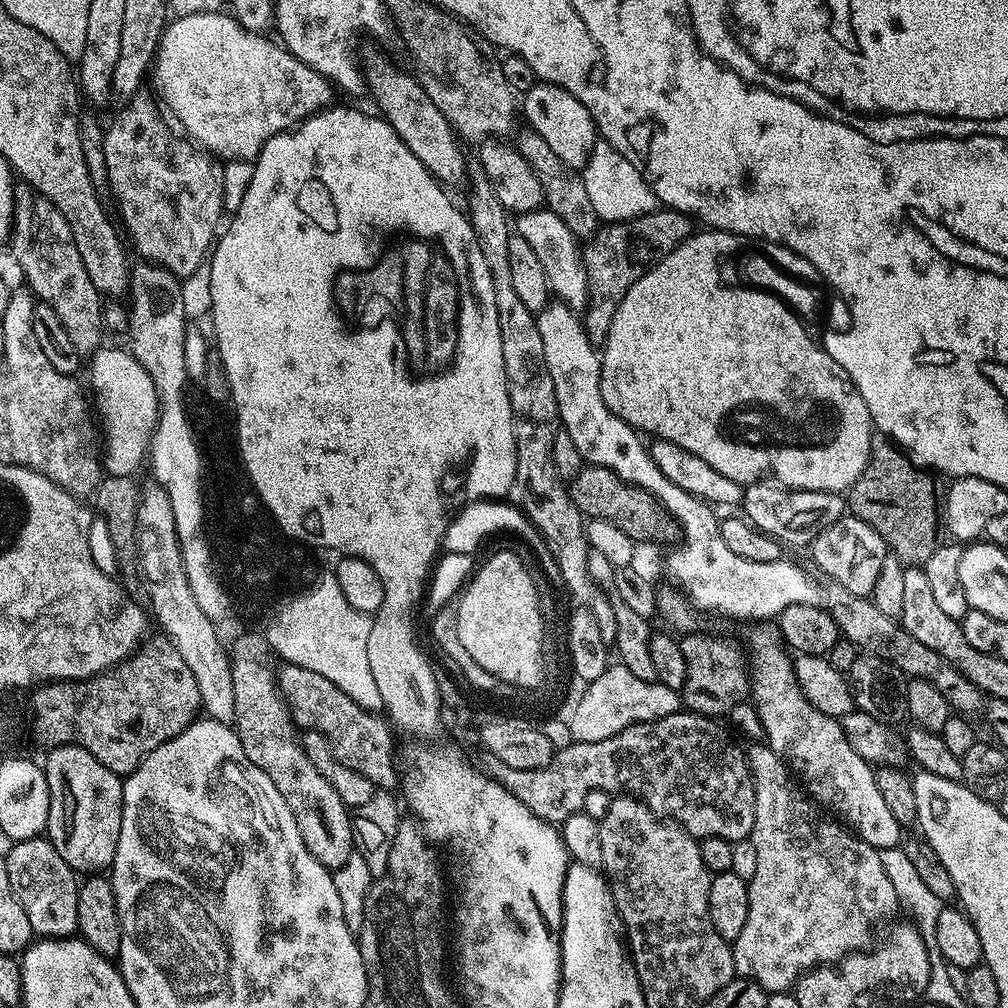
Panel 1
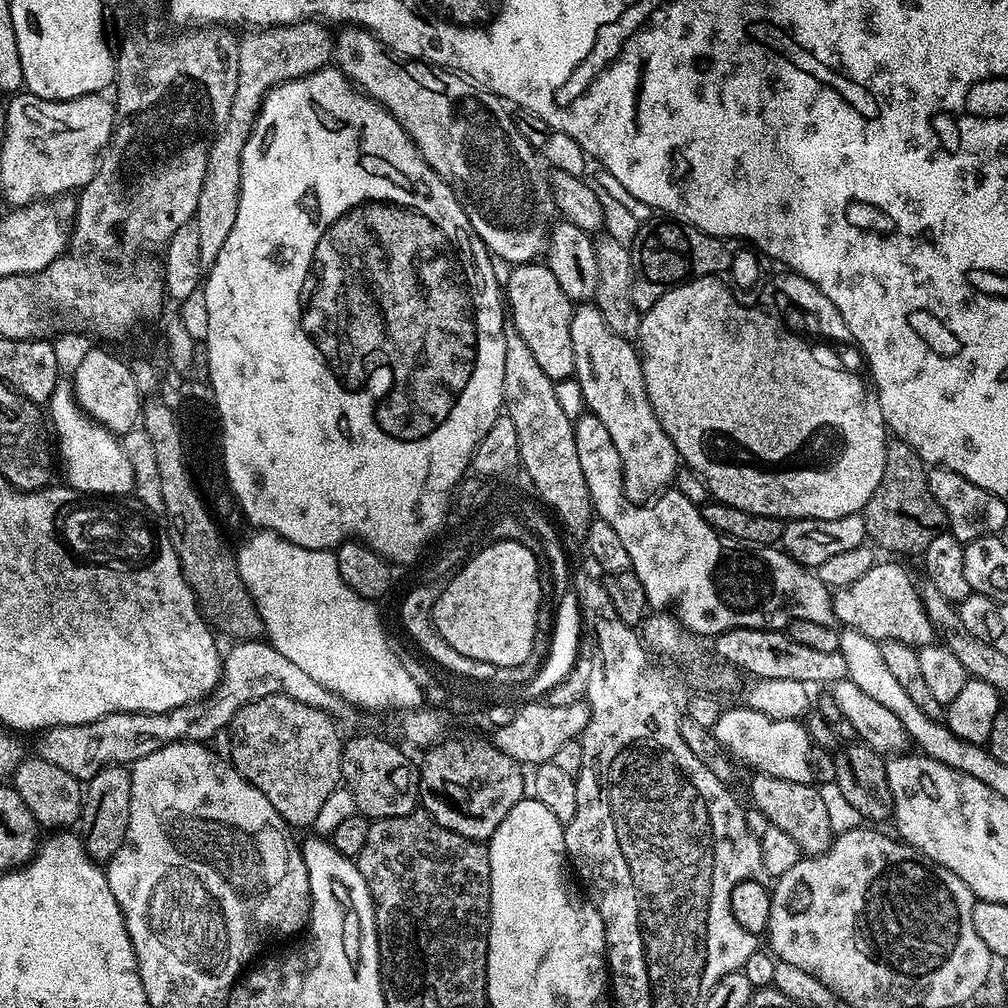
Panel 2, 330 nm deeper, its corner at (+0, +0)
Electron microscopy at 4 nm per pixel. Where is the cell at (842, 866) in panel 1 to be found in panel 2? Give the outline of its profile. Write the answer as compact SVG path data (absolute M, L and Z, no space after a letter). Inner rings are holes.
M763 774L753 775L751 807L762 810L773 828L790 834L798 842L804 856L820 856L832 847L834 833L830 818L826 815L826 806L822 803L819 787L807 784L803 779L790 782L786 778L774 778Z

